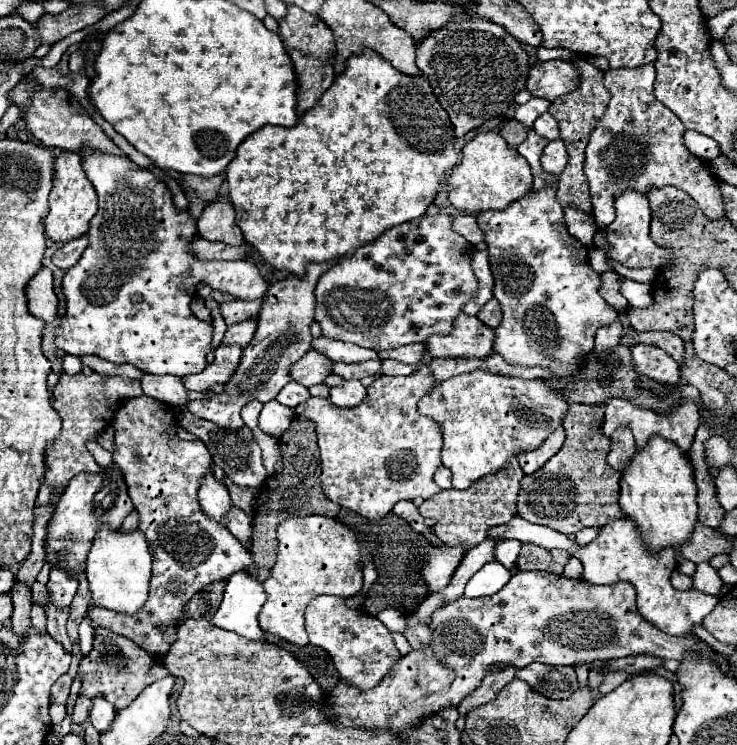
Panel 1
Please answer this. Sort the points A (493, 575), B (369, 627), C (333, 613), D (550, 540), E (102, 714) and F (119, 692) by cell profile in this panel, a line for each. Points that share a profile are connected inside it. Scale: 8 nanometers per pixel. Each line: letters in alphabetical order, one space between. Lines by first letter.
A
B C
D
E
F

